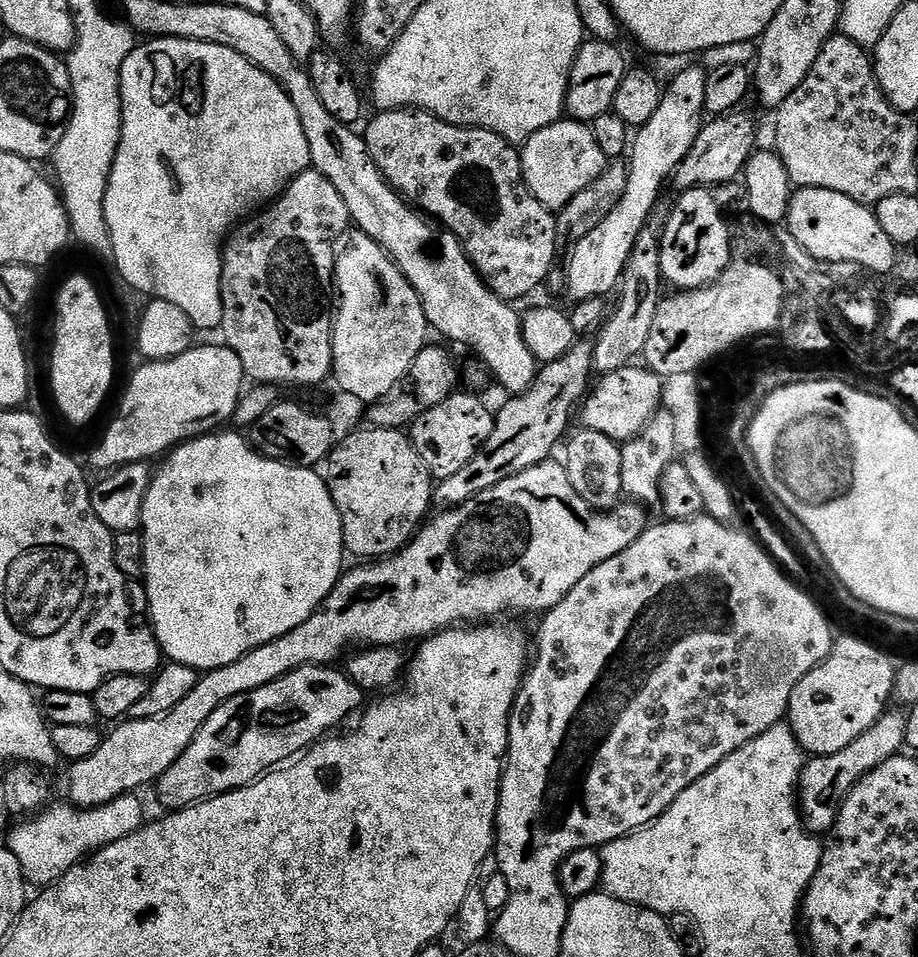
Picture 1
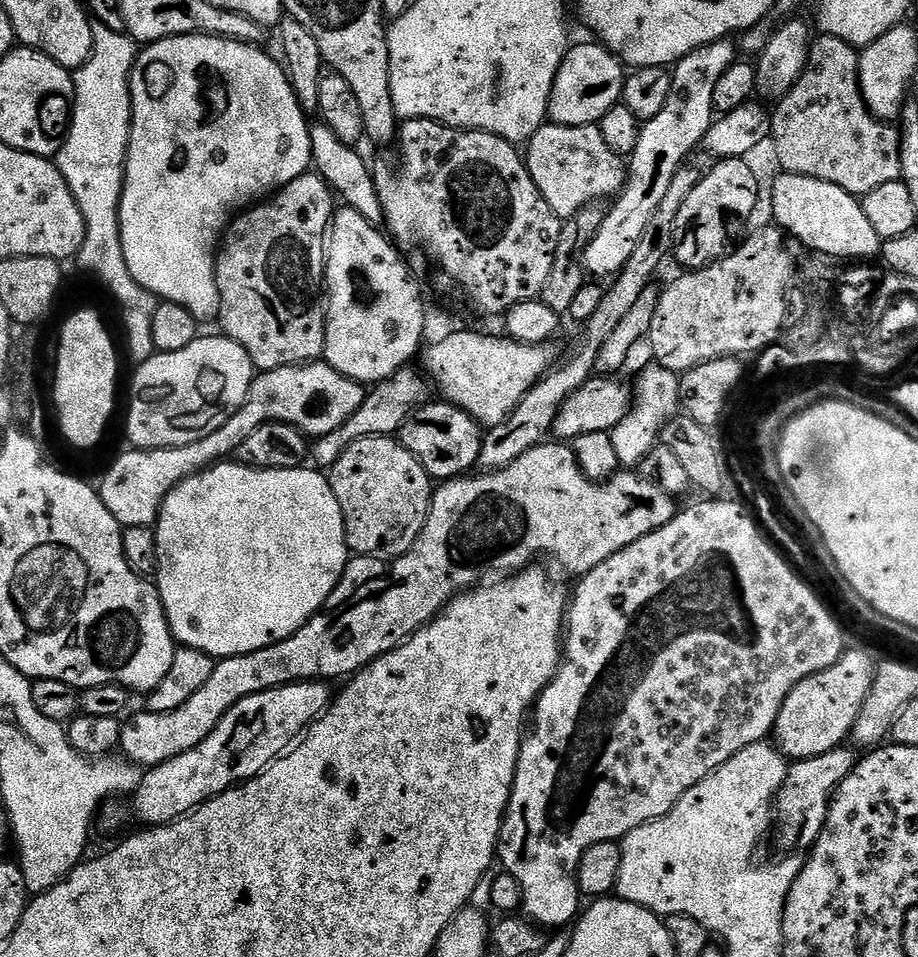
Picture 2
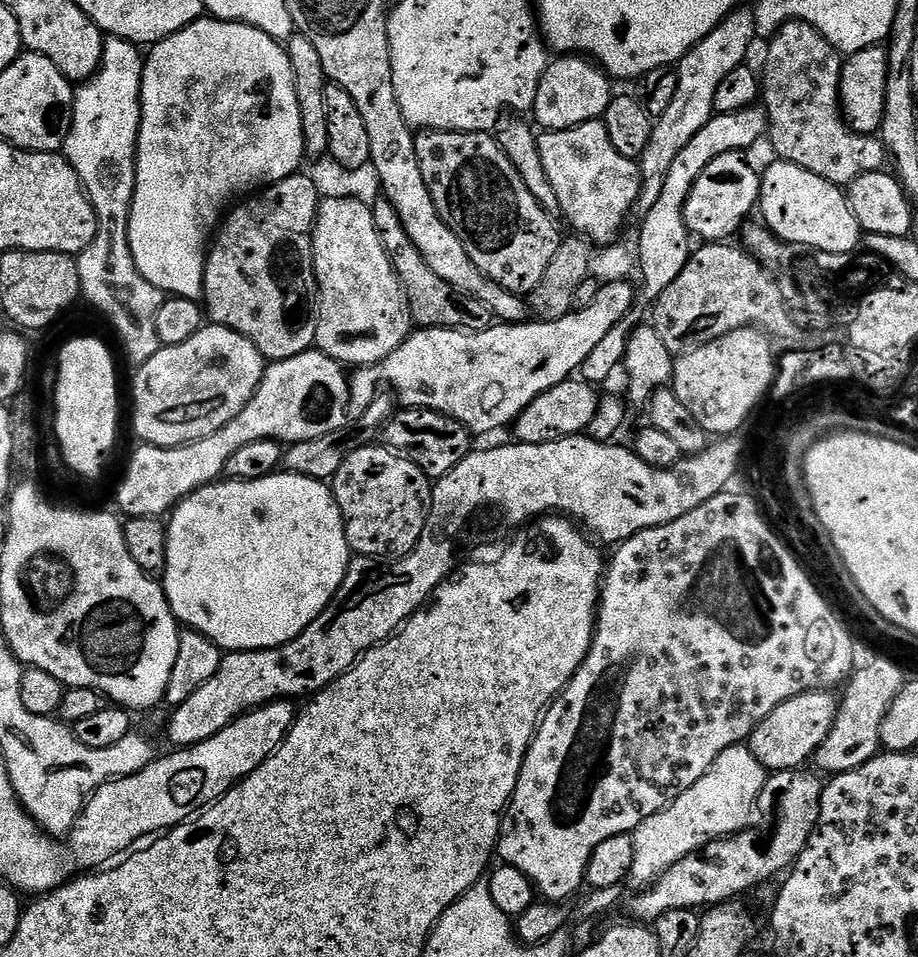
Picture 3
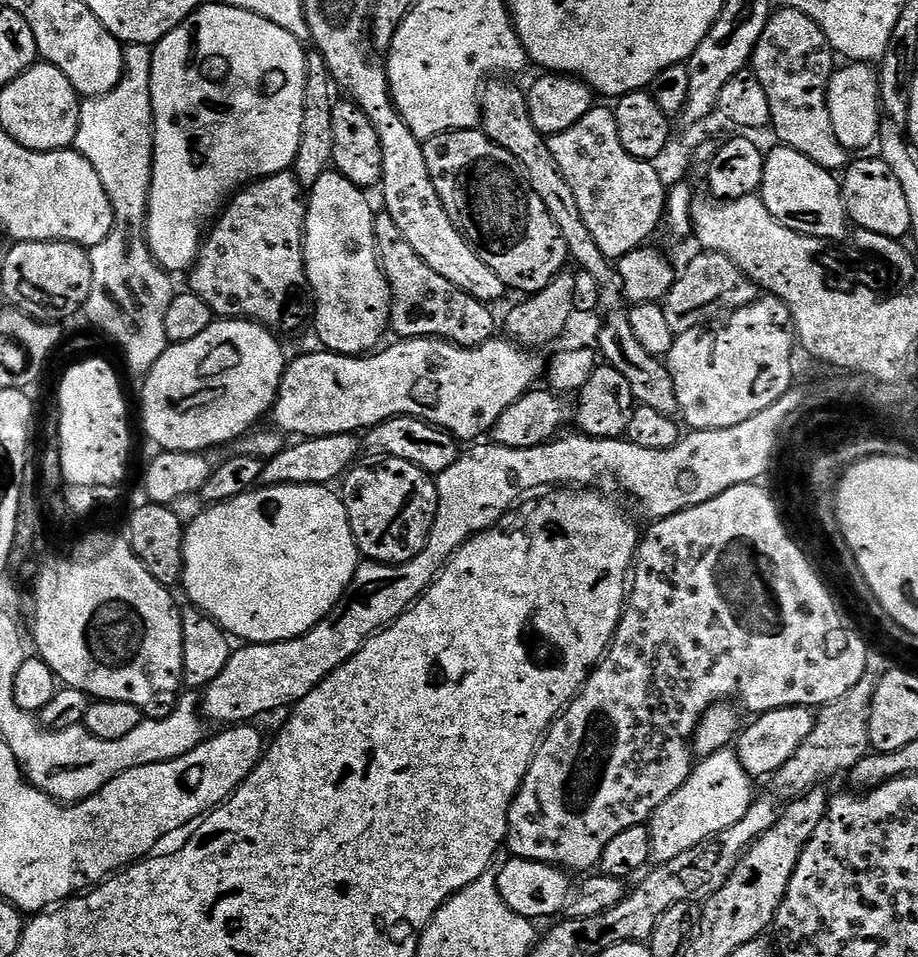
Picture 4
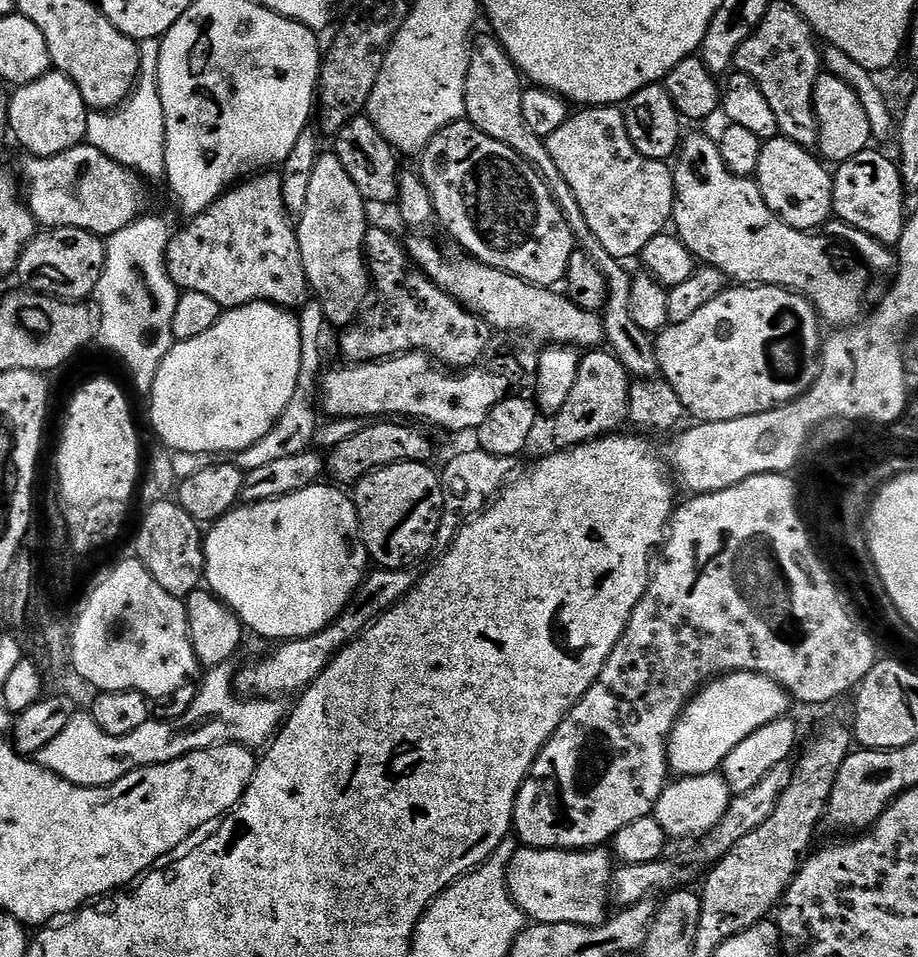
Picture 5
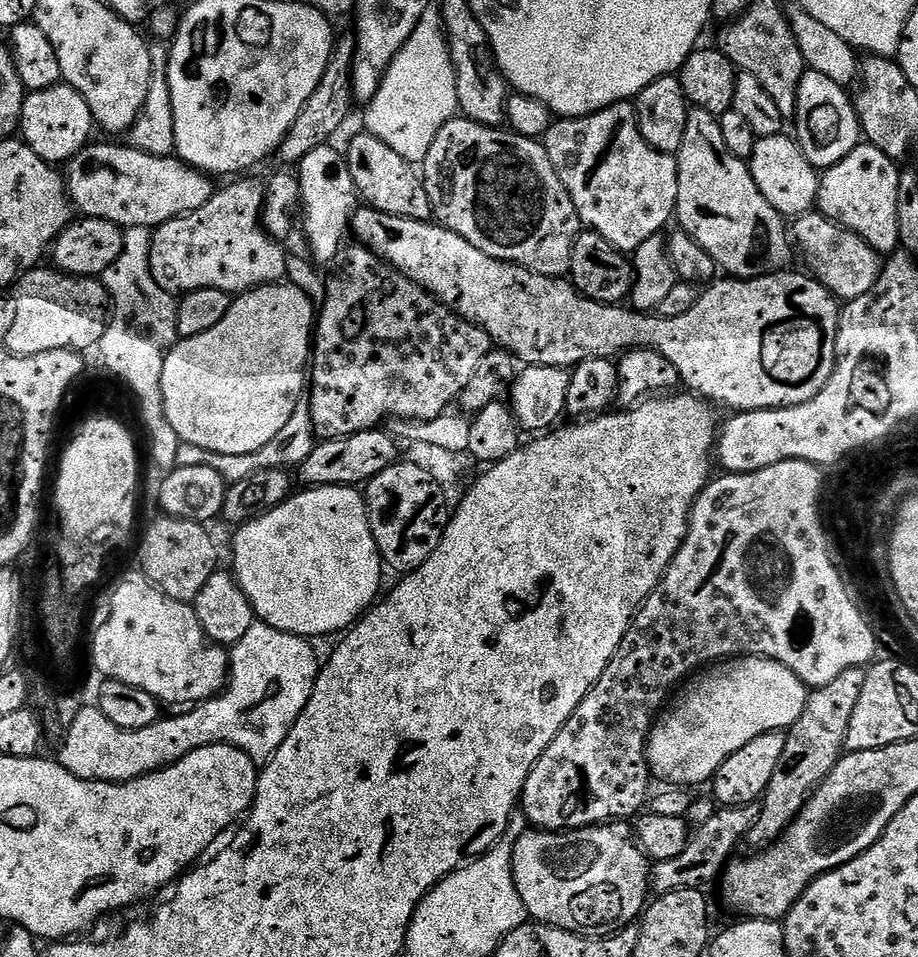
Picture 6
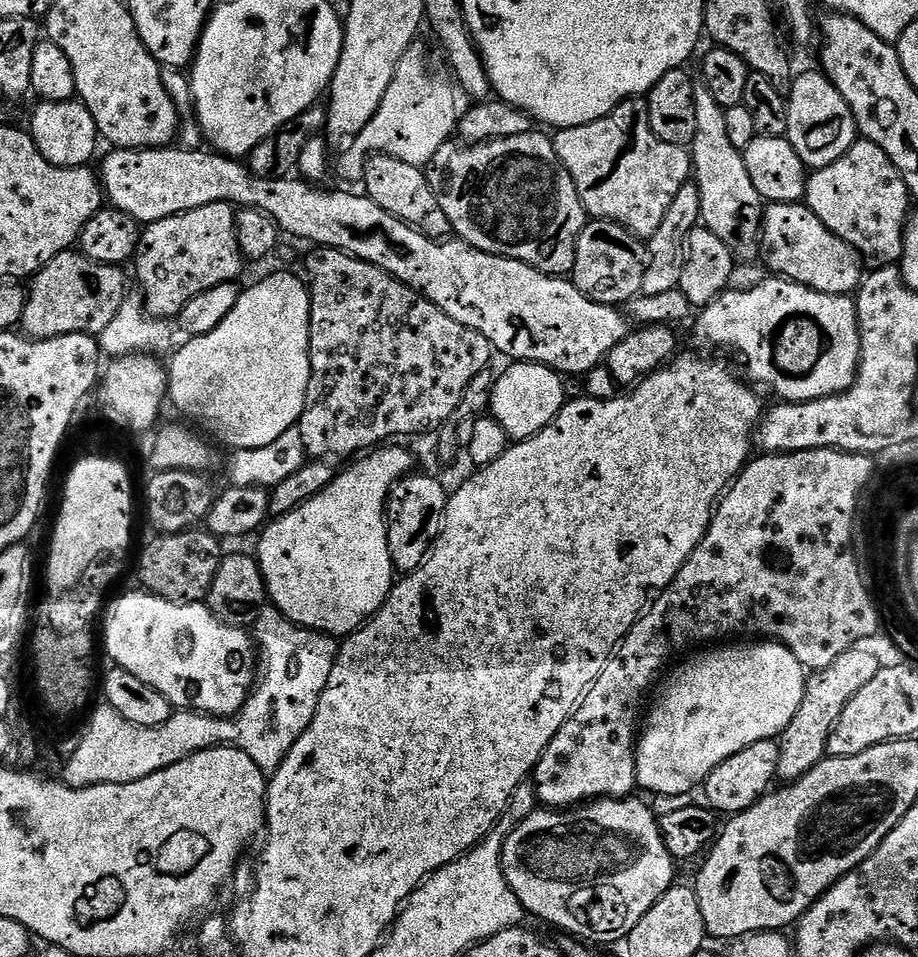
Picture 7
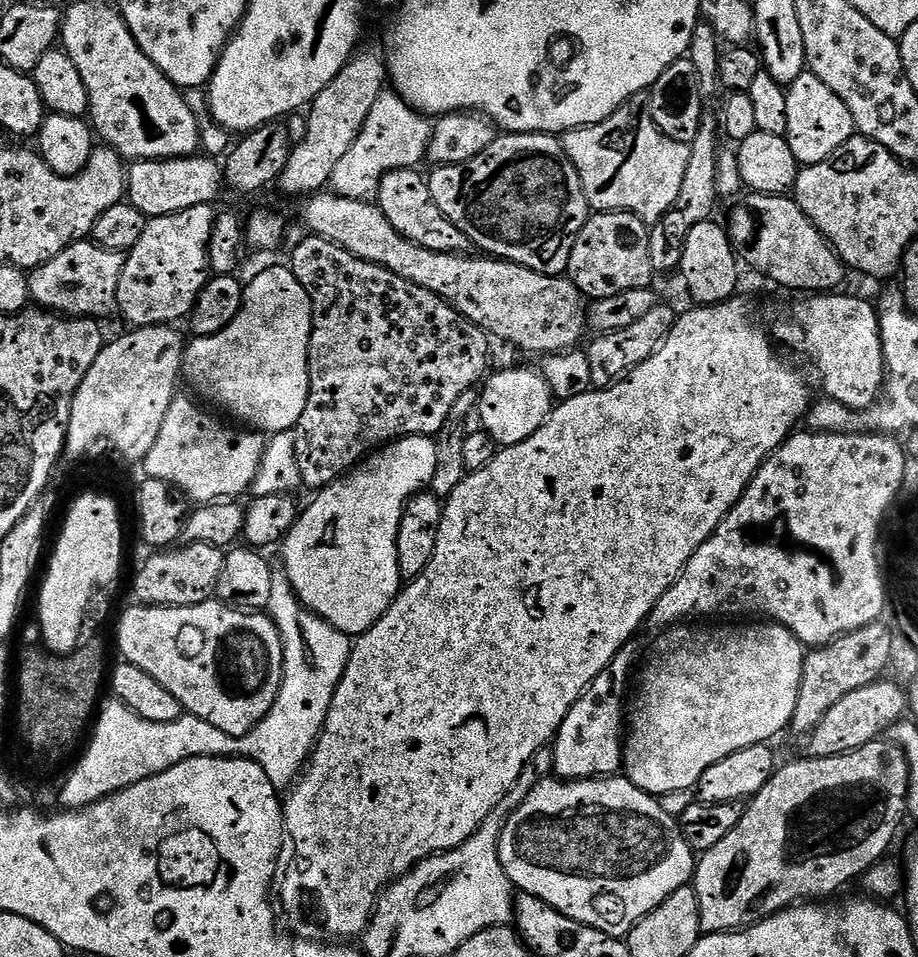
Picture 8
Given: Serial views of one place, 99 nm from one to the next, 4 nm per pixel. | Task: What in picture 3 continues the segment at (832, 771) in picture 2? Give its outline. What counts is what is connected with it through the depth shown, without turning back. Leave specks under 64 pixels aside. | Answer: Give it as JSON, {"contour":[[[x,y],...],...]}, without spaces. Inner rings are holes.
{"contour":[[[808,770],[771,773],[756,799],[756,811],[751,817],[750,826],[745,827],[743,832],[737,832],[735,836],[721,836],[718,840],[703,844],[701,848],[697,848],[686,858],[670,866],[670,870],[663,872],[654,883],[637,891],[640,893],[632,900],[631,919],[645,926],[652,926],[658,918],[662,918],[662,914],[670,914],[670,910],[679,908],[700,910],[705,906],[727,904],[740,898],[743,892],[750,891],[755,884],[764,884],[767,880],[774,879],[776,875],[779,877],[787,873],[807,848],[808,839],[816,829],[824,789],[822,780],[819,780],[821,777],[815,771],[812,771],[813,773],[804,771]]]}

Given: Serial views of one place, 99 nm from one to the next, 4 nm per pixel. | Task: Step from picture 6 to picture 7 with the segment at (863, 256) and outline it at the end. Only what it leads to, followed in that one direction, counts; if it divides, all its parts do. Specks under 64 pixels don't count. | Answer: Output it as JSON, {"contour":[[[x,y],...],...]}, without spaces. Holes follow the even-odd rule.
{"contour":[[[807,203],[799,204],[768,204],[764,209],[764,223],[760,229],[760,246],[762,249],[762,260],[768,263],[769,273],[775,274],[777,277],[785,280],[792,280],[795,284],[806,286],[810,290],[818,290],[822,294],[834,294],[835,296],[852,296],[859,289],[866,275],[866,261],[858,250],[854,250],[854,246],[850,246],[846,242],[842,242],[842,238],[838,238],[830,230],[826,230],[826,226],[822,226],[822,222],[808,209]]]}

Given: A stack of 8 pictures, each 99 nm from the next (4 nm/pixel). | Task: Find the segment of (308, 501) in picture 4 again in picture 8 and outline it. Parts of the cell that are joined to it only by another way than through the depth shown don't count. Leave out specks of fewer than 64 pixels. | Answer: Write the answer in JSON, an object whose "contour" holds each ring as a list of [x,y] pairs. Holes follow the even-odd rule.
{"contour":[[[403,436],[401,440],[383,445],[355,468],[345,472],[339,480],[313,495],[316,497],[312,505],[297,515],[296,523],[282,541],[283,575],[288,577],[296,597],[309,612],[322,617],[327,624],[345,632],[350,638],[370,630],[370,626],[386,614],[402,587],[398,570],[398,530],[404,507],[416,493],[431,485],[439,457],[440,450],[433,437]]]}

